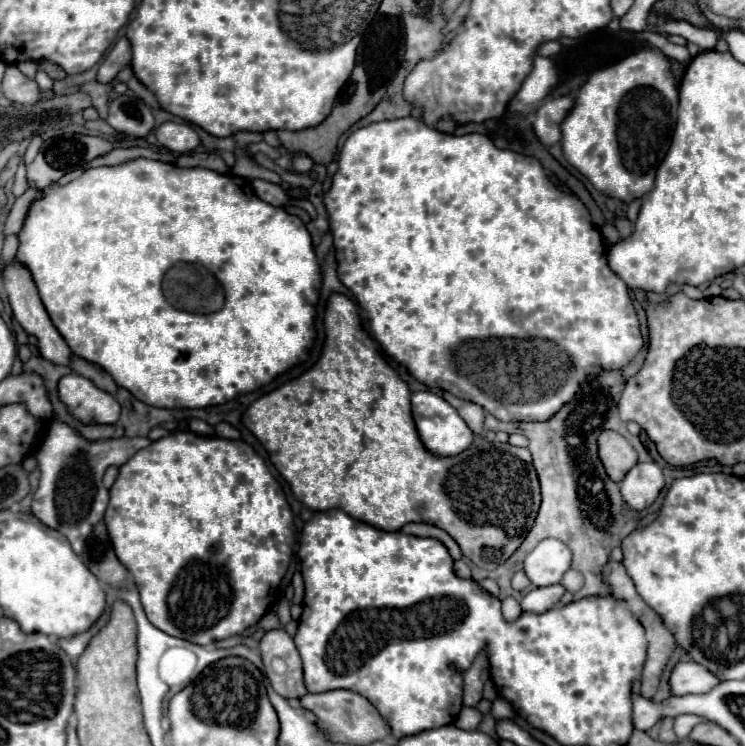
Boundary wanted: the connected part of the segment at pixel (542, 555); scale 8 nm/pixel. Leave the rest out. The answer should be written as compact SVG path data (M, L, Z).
M548 538L542 540L526 558L524 558L524 572L528 580L536 588L558 584L564 572L570 568L572 552L564 542Z

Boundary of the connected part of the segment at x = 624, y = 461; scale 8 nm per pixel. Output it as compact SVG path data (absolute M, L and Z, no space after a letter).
M602 430L598 434L598 458L614 482L620 482L624 474L638 462L636 450L614 430Z

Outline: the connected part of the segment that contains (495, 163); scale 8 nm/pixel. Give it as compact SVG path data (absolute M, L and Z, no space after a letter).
M412 116L372 122L358 128L344 142L332 186L324 194L324 206L330 220L330 232L334 236L338 278L358 300L366 318L368 334L418 382L430 388L448 390L462 400L474 402L502 422L544 422L552 418L560 406L574 398L592 370L596 374L596 370L602 368L626 366L644 344L628 286L624 292L624 282L608 268L602 236L592 226L584 204L576 196L558 190L536 158L512 150L498 150L492 140L482 134L444 134Z

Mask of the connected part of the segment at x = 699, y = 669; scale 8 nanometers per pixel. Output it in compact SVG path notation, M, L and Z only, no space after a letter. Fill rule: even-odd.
M678 662L672 668L668 684L672 696L684 696L684 694L706 694L718 684L718 680L712 672L708 672L704 666L696 662Z

